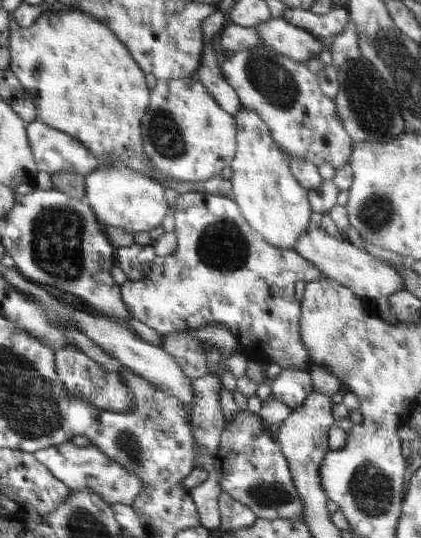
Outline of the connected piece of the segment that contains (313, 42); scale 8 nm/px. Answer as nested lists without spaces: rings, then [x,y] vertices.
[[[282,17],[271,18],[253,28],[263,46],[298,62],[319,57],[322,50],[329,49],[329,39],[315,37],[309,31],[287,23]]]

